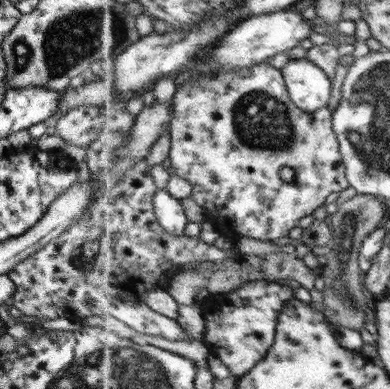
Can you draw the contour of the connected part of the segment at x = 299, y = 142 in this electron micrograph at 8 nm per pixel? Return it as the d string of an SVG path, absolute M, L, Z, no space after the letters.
M202 59L202 61L195 61L191 66L175 74L175 83L178 89L173 100L173 120L169 124L171 166L175 169L176 175L188 181L192 186L190 196L195 202L206 212L210 212L212 216L228 221L240 236L270 240L270 242L289 236L293 228L300 226L304 217L309 217L320 206L324 206L323 204L330 194L339 193L350 186L347 179L347 168L341 154L341 144L333 129L333 113L328 107L317 110L315 113L302 110L289 95L281 69L274 68L266 62L255 64L250 68L227 68L224 70L217 62L205 64Z

